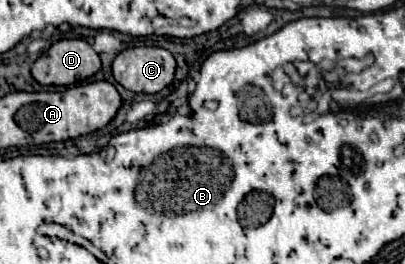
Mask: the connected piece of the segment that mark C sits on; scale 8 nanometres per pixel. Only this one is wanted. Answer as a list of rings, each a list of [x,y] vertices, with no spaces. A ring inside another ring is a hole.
[[[131,47],[113,59],[113,77],[133,93],[159,93],[171,85],[175,57],[161,47]]]

